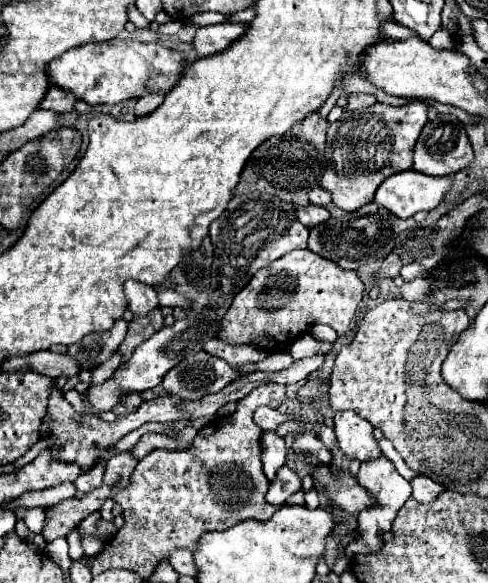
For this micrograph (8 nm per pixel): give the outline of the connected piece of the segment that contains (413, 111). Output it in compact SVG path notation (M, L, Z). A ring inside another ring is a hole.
M420 100L410 102L406 106L400 106L400 108L376 102L368 110L354 110L352 114L348 114L348 110L346 110L340 120L332 122L328 126L328 136L326 136L326 142L328 142L326 158L328 158L328 162L326 162L324 176L320 180L320 186L332 194L332 202L346 212L354 212L360 206L372 202L376 188L388 176L412 168L412 150L414 150L414 144L416 144L424 124L426 124L426 114L428 114L428 104L420 102Z

